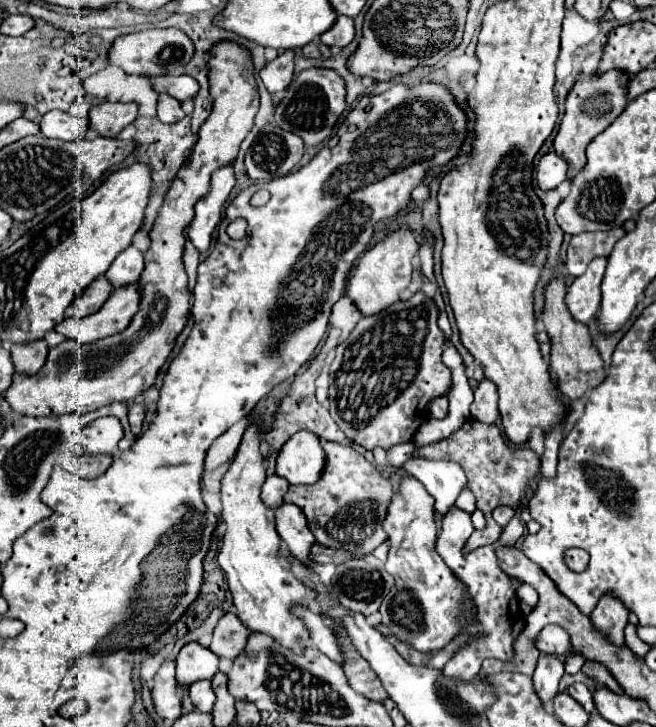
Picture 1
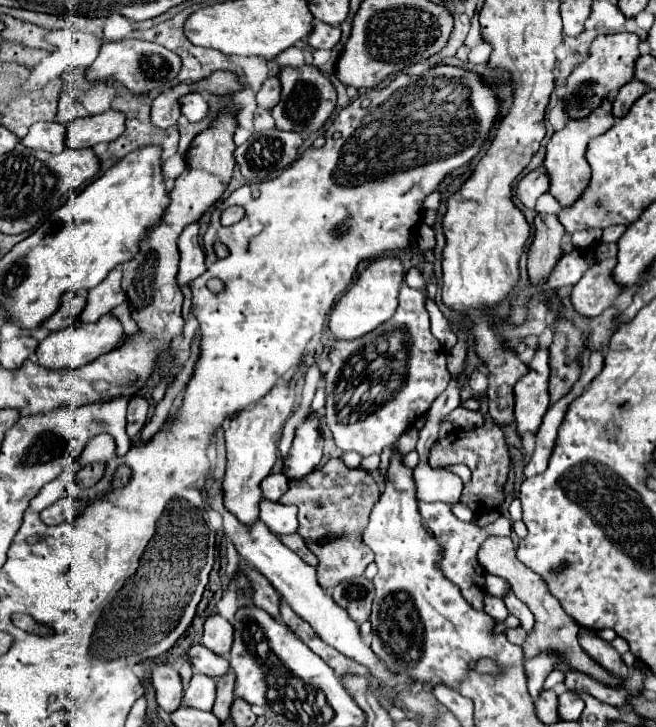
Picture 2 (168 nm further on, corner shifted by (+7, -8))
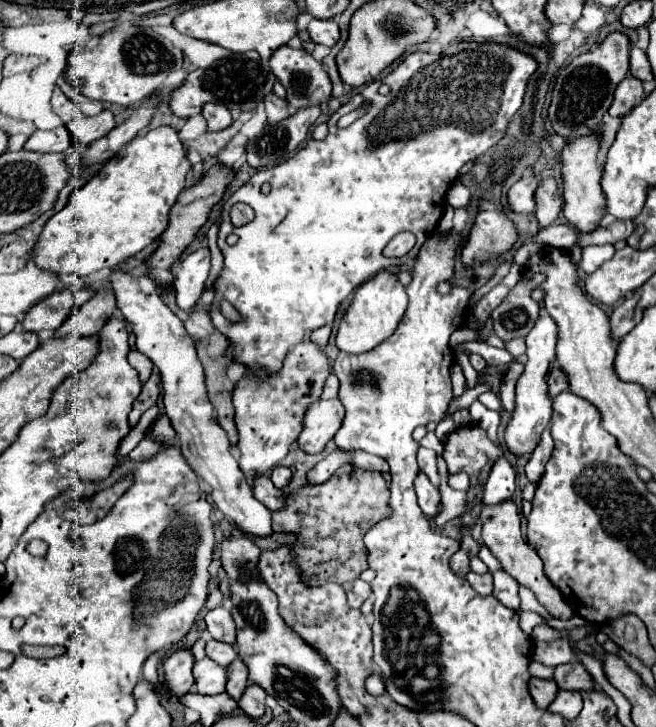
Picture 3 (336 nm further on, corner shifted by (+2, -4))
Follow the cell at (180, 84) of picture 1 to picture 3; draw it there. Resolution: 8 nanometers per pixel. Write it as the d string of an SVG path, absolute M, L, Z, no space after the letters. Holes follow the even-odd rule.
M203 105L201 115L207 119L209 131L221 131L231 125L231 113L225 105Z

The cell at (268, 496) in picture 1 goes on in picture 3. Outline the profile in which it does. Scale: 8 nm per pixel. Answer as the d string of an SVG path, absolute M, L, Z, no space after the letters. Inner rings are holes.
M279 465L279 467L275 467L275 469L271 471L271 477L269 477L269 479L273 481L273 485L275 485L277 489L283 489L283 487L287 487L287 483L291 481L291 469Z

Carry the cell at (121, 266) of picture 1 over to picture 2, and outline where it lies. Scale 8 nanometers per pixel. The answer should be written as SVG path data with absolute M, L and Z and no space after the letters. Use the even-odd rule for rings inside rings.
M120 267L106 277L106 281L98 283L94 289L88 291L86 309L80 315L80 323L96 323L102 315L110 313L116 305L126 301L126 293L122 291L122 271Z

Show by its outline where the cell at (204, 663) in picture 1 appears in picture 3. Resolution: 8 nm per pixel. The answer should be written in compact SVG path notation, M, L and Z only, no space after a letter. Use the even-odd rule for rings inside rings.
M215 639L207 641L205 651L207 651L209 659L213 659L217 665L223 665L223 667L231 665L231 661L237 657L237 651L233 649L233 645L227 645L227 643L221 643Z

